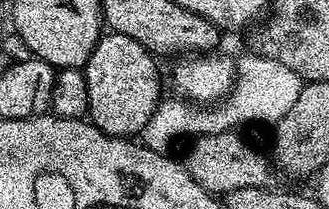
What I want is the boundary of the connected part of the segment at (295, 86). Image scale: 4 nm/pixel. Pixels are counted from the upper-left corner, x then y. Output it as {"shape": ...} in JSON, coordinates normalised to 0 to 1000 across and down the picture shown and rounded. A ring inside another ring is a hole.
{"shape":[[[751,249],[739,282],[714,297],[714,402],[699,450],[663,498],[620,517],[532,459],[520,459],[511,488],[508,474],[486,483],[465,555],[453,555],[453,593],[441,593],[429,632],[432,694],[459,718],[505,722],[517,679],[532,679],[565,641],[666,641],[675,622],[742,612],[739,603],[757,598],[760,584],[851,584],[866,536],[891,517],[903,459],[915,459],[924,407],[921,368],[891,344],[891,325],[866,325],[866,306],[842,306],[842,287]]]}

